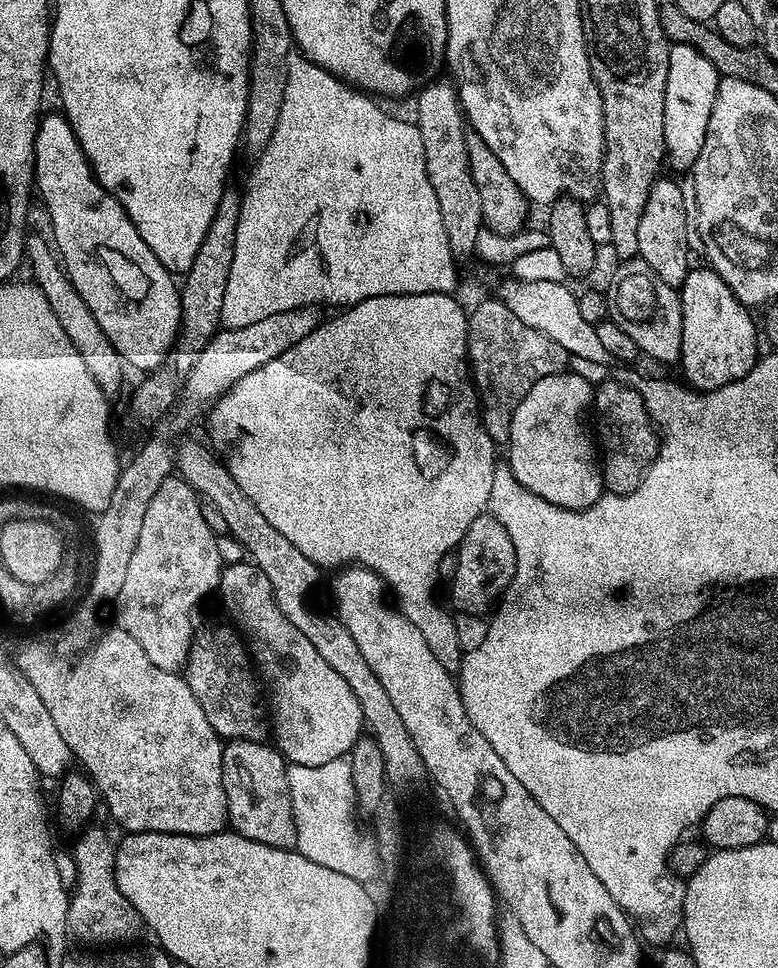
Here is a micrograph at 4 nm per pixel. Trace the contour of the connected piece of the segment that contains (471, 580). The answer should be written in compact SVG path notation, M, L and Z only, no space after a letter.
M490 514L474 518L474 522L470 522L470 530L466 530L460 539L456 557L458 570L450 581L450 588L457 609L460 612L487 613L487 608L491 609L508 591L508 585L516 573L516 551L510 534L506 534L506 526Z

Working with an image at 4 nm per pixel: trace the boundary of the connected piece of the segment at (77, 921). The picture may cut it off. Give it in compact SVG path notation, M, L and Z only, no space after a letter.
M88 826L79 833L80 841L74 847L77 864L77 884L68 901L69 928L88 946L120 946L123 940L132 940L142 932L138 910L118 890L116 881L116 844L100 828Z

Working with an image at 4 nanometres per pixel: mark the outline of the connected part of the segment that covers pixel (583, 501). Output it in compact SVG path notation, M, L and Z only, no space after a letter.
M565 370L563 372L555 372L552 376L542 378L537 384L532 387L526 394L526 398L522 398L522 402L514 410L512 415L512 425L510 426L510 434L506 441L508 447L508 457L506 463L509 470L514 474L514 478L518 478L518 482L526 490L530 490L534 495L542 498L546 502L550 502L559 508L570 508L579 510L590 507L594 502L598 502L600 496L605 495L606 489L604 487L604 473L602 471L601 461L596 460L596 448L592 445L592 436L588 433L588 407L593 407L594 404L594 384L591 384L584 376L579 376L573 370Z

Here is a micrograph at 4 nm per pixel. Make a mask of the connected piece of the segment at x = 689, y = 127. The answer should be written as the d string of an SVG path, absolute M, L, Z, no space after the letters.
M671 45L670 70L666 74L664 151L667 163L672 163L680 172L691 170L698 154L702 154L702 142L706 142L706 126L710 126L710 110L714 110L714 98L718 94L721 79L710 58L694 50L694 46Z

